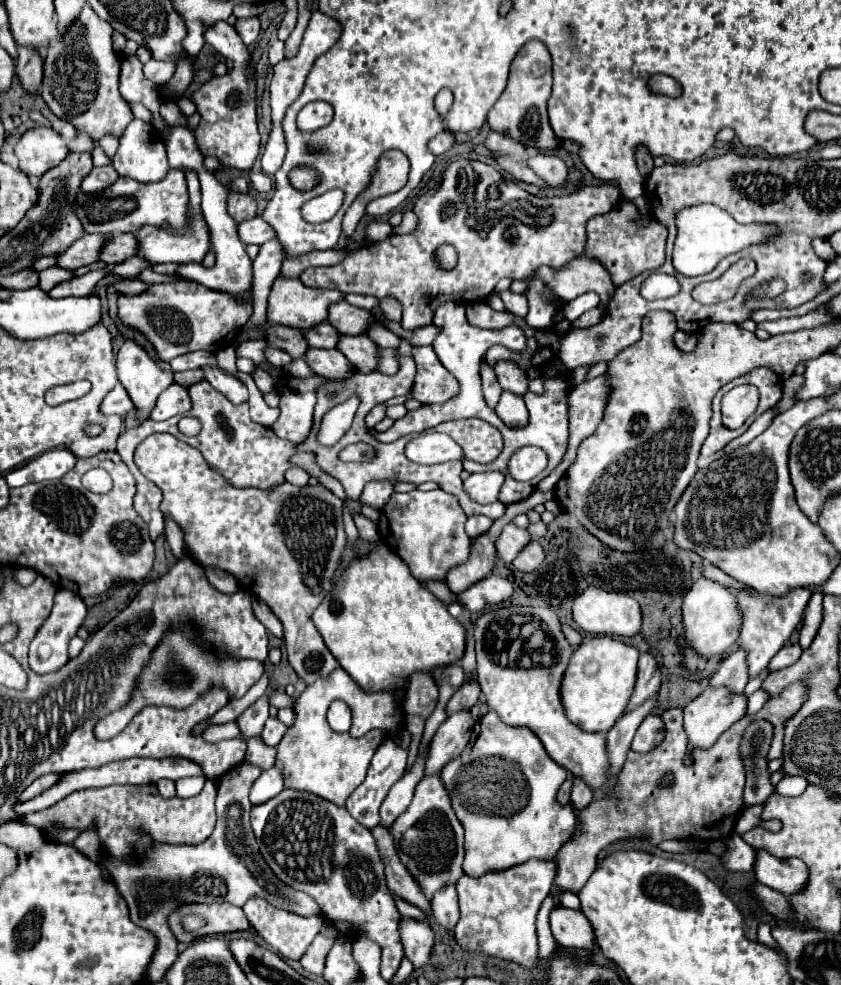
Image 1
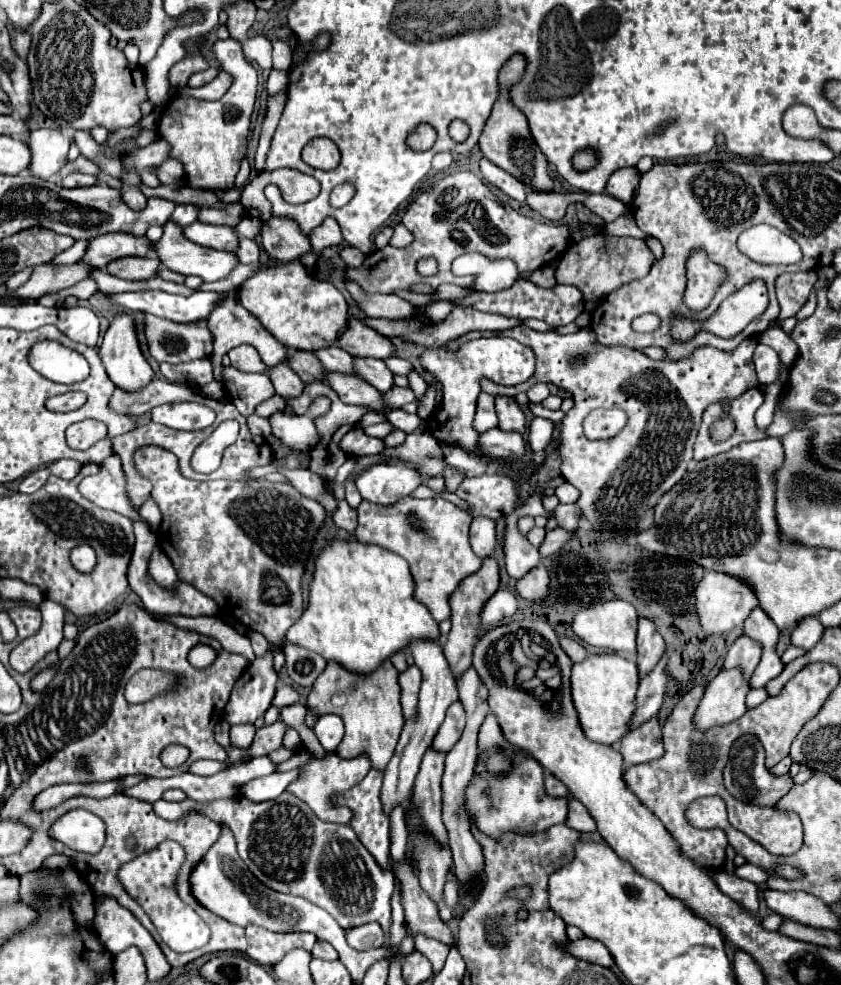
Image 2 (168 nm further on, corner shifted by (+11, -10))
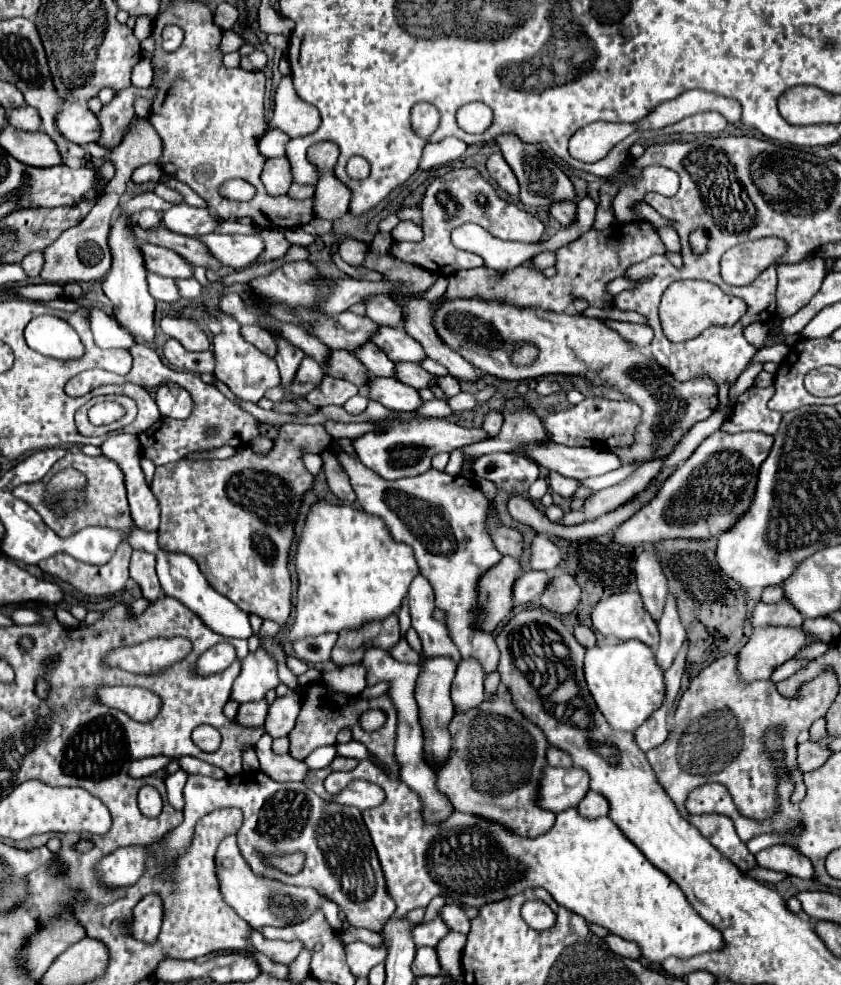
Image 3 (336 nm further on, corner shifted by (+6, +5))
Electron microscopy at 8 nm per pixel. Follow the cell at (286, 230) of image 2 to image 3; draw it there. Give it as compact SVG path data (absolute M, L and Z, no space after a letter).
M292 184L290 190L288 190L288 196L294 198L294 200L306 200L306 198L312 198L314 196L314 188L306 188L306 186Z

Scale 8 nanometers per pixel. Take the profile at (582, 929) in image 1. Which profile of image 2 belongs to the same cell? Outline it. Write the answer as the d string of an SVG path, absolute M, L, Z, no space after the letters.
M583 937L579 941L567 943L567 951L571 955L577 955L579 959L585 959L589 963L597 963L601 967L615 967L615 959L611 957L611 953L605 949L605 945L601 941Z

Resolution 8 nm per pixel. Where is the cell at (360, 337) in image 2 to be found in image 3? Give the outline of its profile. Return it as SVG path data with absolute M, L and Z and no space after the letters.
M378 326L378 332L370 336L370 340L392 360L404 360L404 362L420 362L426 358L422 346L404 330L404 328L392 328L392 326Z

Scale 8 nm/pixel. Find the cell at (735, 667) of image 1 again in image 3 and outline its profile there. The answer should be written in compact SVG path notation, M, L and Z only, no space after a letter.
M782 600L780 604L762 604L758 602L752 610L750 624L752 628L762 628L762 626L784 626L784 628L800 628L804 622L804 616L788 602Z

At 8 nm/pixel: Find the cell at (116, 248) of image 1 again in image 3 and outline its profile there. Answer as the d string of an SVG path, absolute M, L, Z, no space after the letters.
M140 244L140 252L144 256L144 264L148 272L154 272L158 276L170 276L170 278L190 278L192 266L178 256L176 252L154 246L154 244Z

